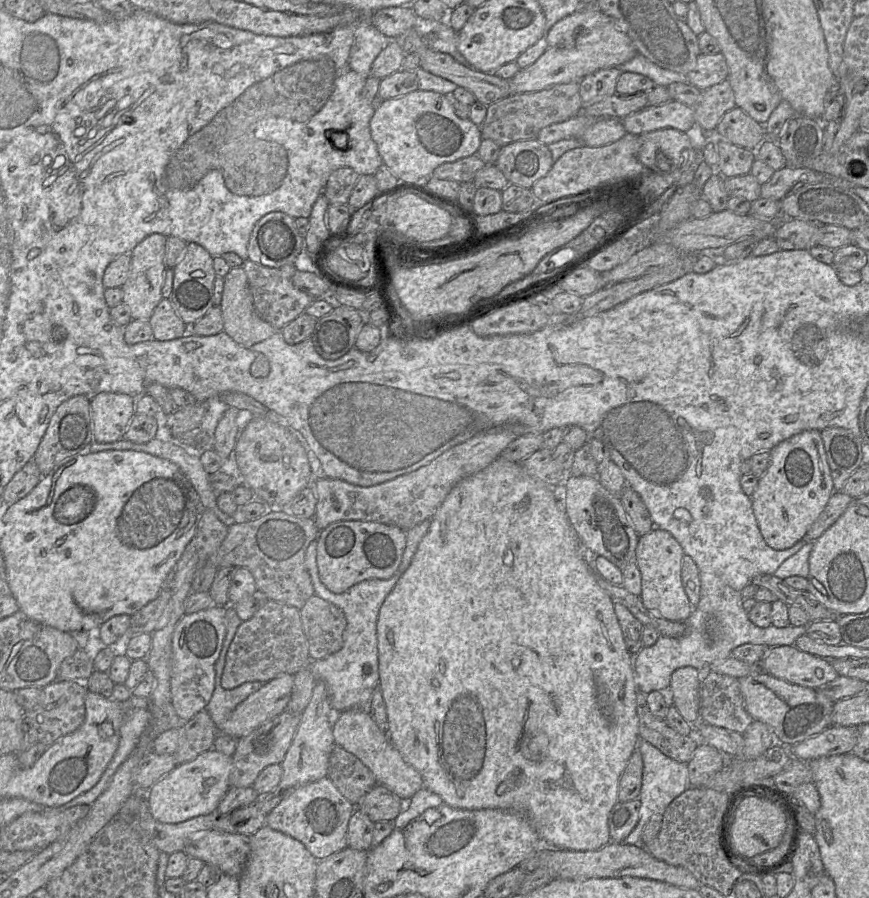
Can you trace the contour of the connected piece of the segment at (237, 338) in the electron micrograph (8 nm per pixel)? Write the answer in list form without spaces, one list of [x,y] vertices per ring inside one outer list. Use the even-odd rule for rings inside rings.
[[[242,267],[231,268],[227,275],[223,277],[223,279],[224,287],[221,304],[219,306],[221,309],[223,319],[223,332],[225,332],[230,338],[232,338],[237,344],[241,345],[242,347],[250,347],[252,345],[255,345],[259,342],[268,339],[276,331],[281,331],[276,330],[274,326],[263,320],[256,312],[252,300],[248,279]]]

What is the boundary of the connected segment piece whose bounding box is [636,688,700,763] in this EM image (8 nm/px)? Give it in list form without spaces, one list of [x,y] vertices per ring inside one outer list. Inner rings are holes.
[[[638,690],[636,696],[639,737],[655,746],[669,758],[688,763],[700,740],[696,735],[682,735],[665,720],[655,717],[647,704],[647,694]]]

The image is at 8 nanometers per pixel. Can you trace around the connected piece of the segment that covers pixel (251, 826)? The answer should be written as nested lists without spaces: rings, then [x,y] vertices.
[[[250,804],[227,815],[220,815],[214,830],[251,836],[265,825],[266,816],[255,804]]]

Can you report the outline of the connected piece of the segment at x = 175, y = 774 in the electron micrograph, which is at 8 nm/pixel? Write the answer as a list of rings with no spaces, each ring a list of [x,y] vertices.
[[[214,748],[194,760],[178,764],[147,791],[147,804],[152,816],[161,823],[177,824],[192,818],[215,813],[229,790],[232,757]]]

